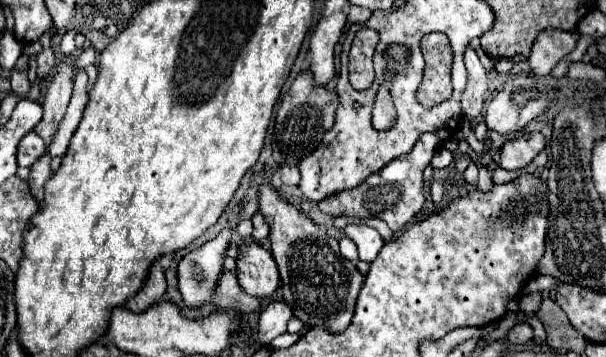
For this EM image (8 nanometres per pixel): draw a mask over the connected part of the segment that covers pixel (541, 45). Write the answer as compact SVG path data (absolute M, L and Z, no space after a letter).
M540 32L540 36L534 40L534 48L532 48L532 54L528 58L532 72L538 76L548 76L552 72L552 68L564 56L568 56L574 48L576 48L576 36L574 34L544 36L544 32Z

